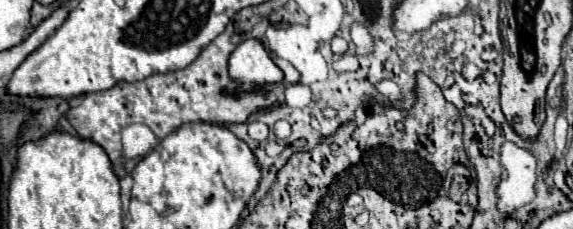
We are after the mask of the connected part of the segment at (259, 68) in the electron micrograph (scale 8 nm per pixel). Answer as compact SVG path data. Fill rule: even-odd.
M246 39L234 49L228 61L228 71L230 77L246 91L254 89L256 85L278 83L284 77L258 39Z

